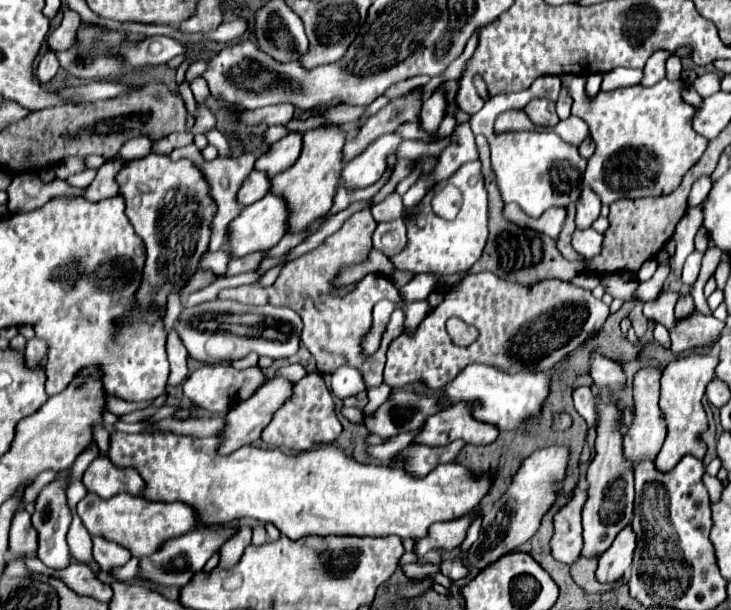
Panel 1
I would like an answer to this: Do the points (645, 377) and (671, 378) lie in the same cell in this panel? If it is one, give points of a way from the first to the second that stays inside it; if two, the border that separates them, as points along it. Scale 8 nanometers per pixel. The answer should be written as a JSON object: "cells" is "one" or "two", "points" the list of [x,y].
{"cells":"two","points":[[656,457],[662,449],[667,436],[667,426],[659,405],[659,381],[663,370]]}

